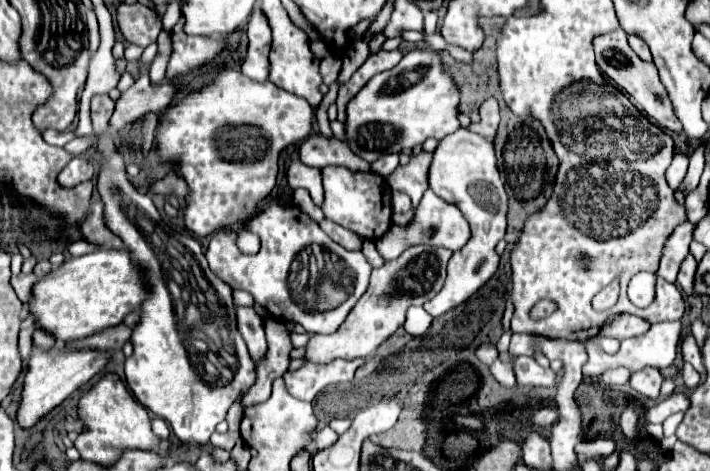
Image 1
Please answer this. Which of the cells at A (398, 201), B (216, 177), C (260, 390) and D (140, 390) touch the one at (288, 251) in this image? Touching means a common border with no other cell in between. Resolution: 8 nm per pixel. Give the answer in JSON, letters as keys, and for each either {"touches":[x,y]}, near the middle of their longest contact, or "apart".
{"A":"apart","B":{"touches":[236,236]},"C":{"touches":[278,320]},"D":{"touches":[213,271]}}

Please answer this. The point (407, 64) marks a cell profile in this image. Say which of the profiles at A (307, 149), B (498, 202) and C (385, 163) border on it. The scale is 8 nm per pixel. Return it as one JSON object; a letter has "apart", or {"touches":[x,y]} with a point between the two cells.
{"A":{"touches":[356,153]},"B":{"touches":[449,134]},"C":{"touches":[384,153]}}

